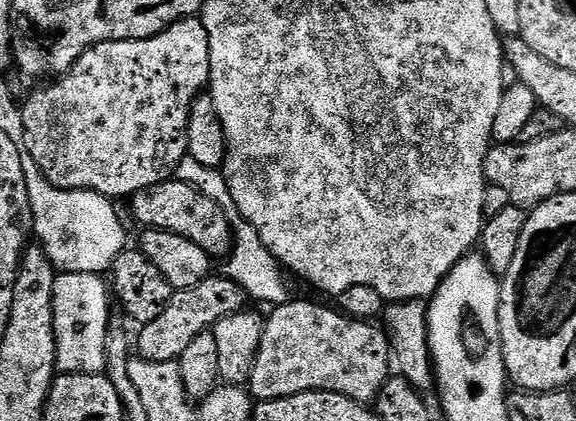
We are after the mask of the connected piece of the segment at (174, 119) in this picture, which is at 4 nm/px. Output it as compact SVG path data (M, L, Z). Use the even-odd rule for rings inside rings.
M188 18L178 20L176 24L171 24L164 32L159 32L155 36L150 36L148 40L106 40L100 44L95 44L85 55L79 59L73 67L67 71L67 75L56 79L52 88L47 88L44 92L39 92L36 96L31 96L26 101L22 101L23 110L23 142L22 147L26 155L37 162L41 174L53 182L55 188L80 188L96 192L102 196L112 198L130 198L136 196L149 186L157 186L161 182L172 179L179 168L179 163L187 156L187 127L189 126L189 110L193 102L208 87L210 81L210 48L209 34L202 19Z

